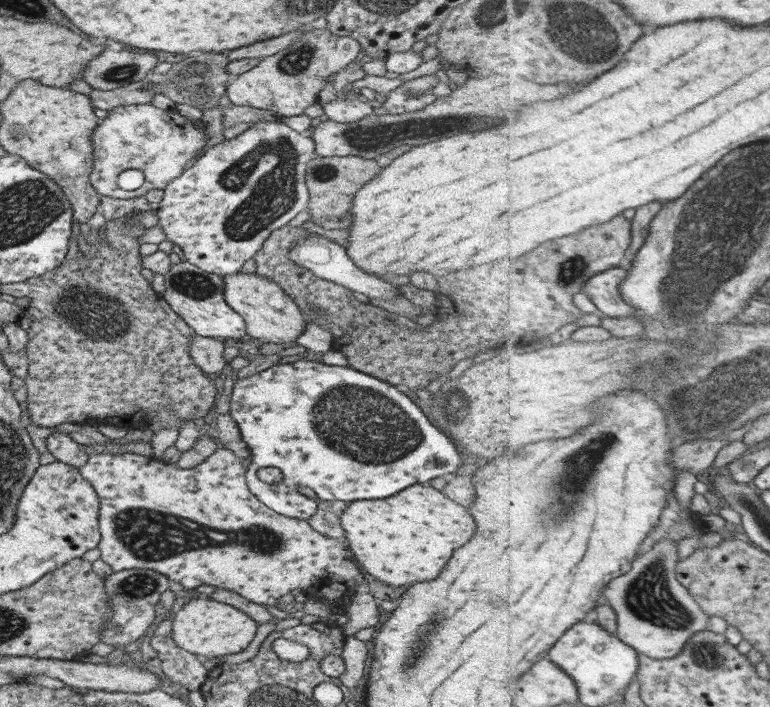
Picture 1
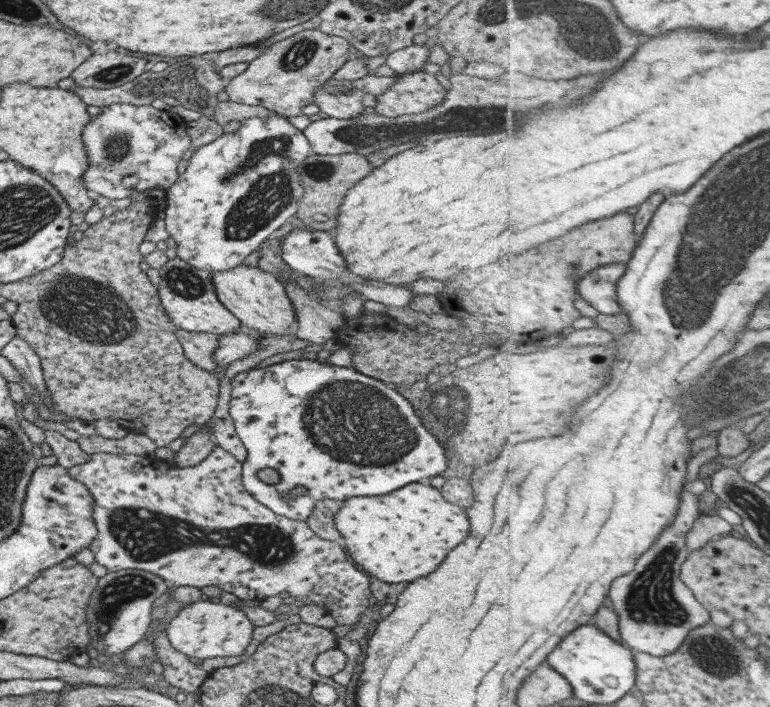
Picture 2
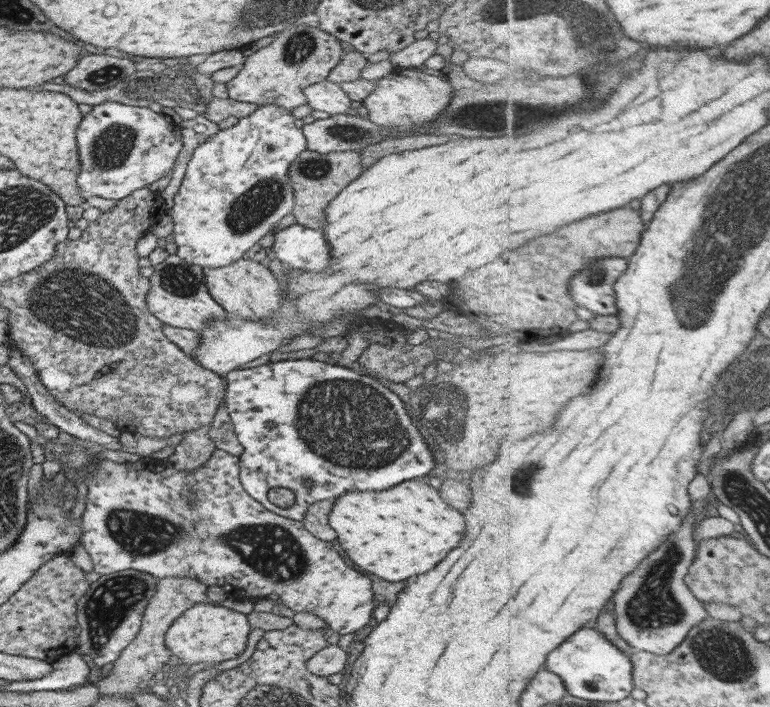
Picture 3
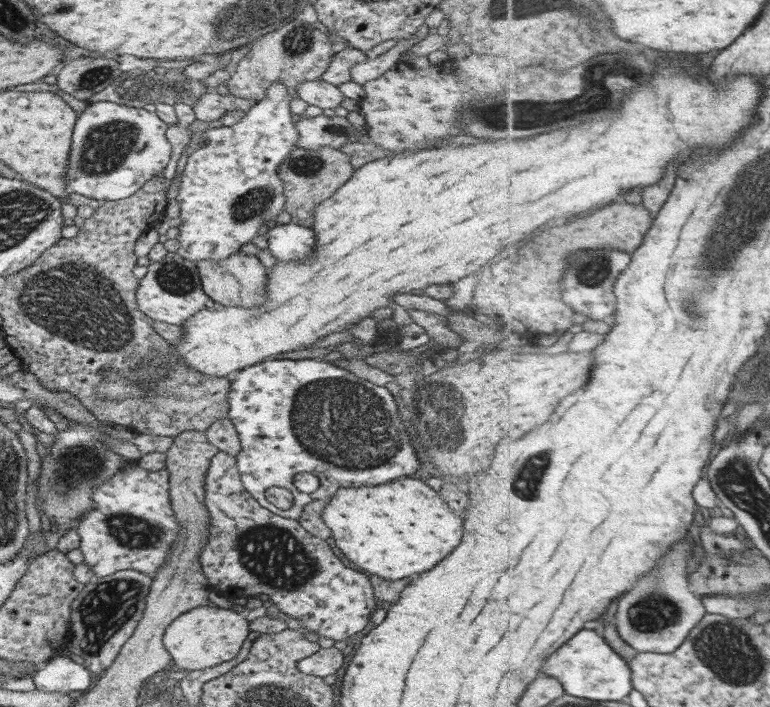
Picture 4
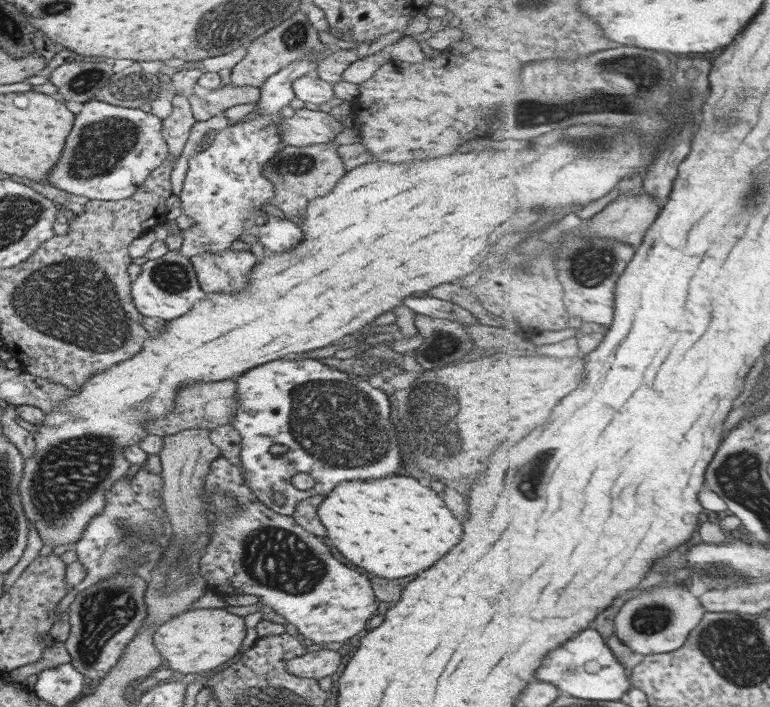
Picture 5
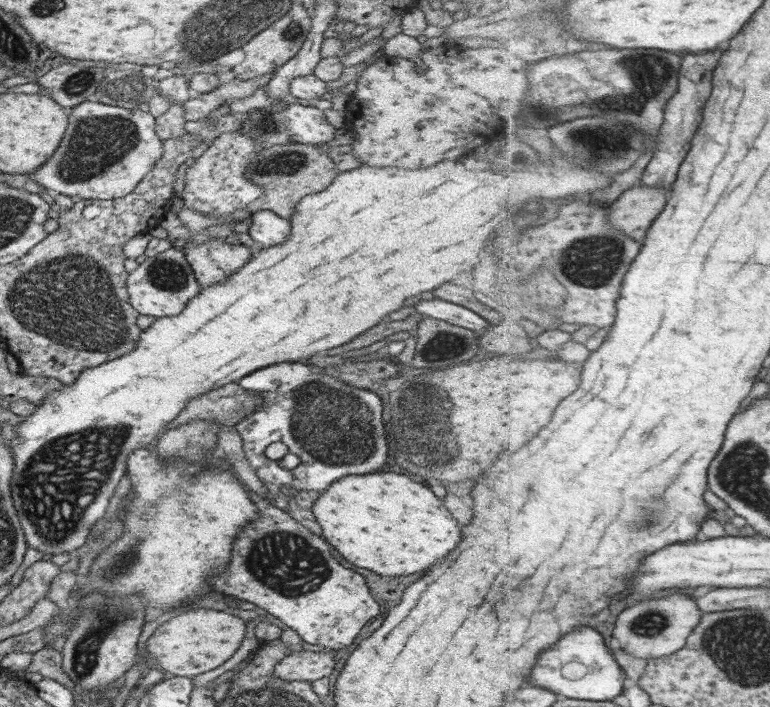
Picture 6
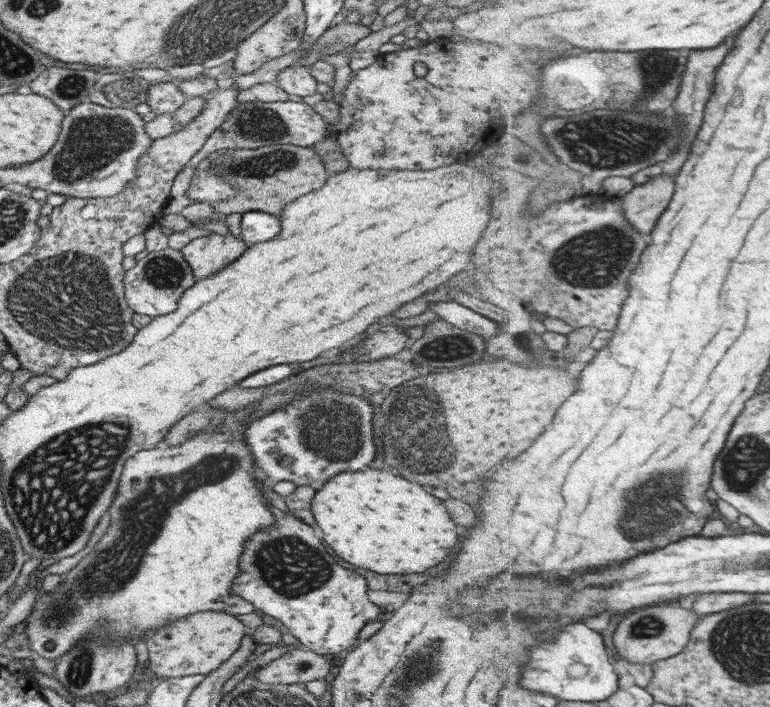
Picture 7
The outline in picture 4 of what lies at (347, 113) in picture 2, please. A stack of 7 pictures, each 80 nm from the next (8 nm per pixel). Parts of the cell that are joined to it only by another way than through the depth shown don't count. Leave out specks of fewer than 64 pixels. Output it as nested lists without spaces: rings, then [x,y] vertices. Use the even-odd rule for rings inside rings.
[[[316,79],[297,84],[297,96],[307,102],[326,110],[336,108],[345,97],[337,85],[330,84],[324,79]]]

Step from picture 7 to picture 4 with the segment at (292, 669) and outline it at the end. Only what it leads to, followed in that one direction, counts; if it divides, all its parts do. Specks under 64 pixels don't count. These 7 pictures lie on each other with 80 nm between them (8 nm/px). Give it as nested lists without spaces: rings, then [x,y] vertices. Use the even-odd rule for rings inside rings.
[[[322,647],[318,652],[306,658],[301,658],[297,662],[297,669],[302,674],[324,678],[324,676],[335,674],[342,668],[345,654],[345,651],[341,651],[336,647]]]

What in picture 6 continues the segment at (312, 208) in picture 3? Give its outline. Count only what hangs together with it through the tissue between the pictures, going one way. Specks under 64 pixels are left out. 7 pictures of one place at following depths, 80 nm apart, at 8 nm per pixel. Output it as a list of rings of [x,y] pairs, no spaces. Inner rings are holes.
[[[272,145],[262,149],[257,157],[245,168],[245,178],[253,180],[263,188],[263,193],[256,201],[250,202],[249,211],[260,210],[274,212],[289,219],[301,198],[326,190],[334,177],[340,173],[337,164],[329,157],[328,147],[321,145]]]

